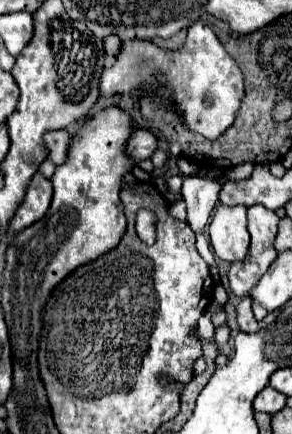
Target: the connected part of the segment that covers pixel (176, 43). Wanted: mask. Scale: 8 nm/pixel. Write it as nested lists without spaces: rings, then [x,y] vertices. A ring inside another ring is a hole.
[[[184,28],[179,32],[179,35],[174,35],[172,38],[169,39],[162,39],[159,37],[156,37],[152,39],[153,43],[157,43],[159,47],[165,47],[165,49],[169,50],[176,50],[179,47],[183,46],[186,40],[187,35],[187,28]]]

